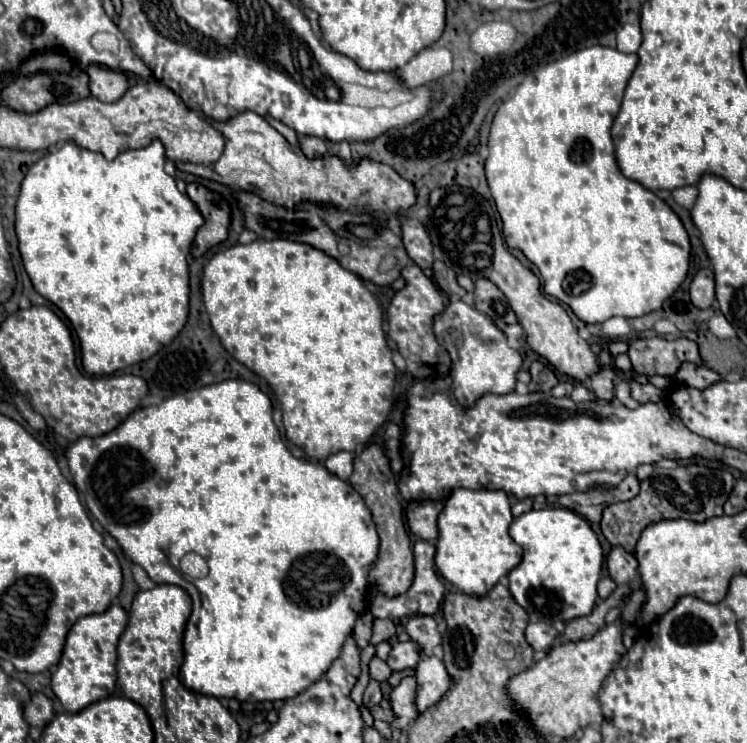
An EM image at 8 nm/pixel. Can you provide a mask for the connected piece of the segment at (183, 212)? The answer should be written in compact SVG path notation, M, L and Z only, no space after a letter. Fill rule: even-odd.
M154 140L150 146L140 148L140 150L124 150L114 160L106 160L98 152L90 152L86 148L80 148L74 142L66 142L60 148L56 148L54 152L40 158L36 164L32 164L20 186L20 196L16 202L16 234L18 234L18 248L20 248L20 254L24 260L24 268L34 284L34 290L40 292L46 300L54 302L72 322L72 326L80 338L80 346L82 346L82 366L88 374L106 376L106 374L114 374L116 370L122 370L126 366L132 366L136 362L148 360L162 346L170 344L180 334L180 330L184 328L184 324L188 320L190 280L188 280L186 256L190 252L190 244L194 242L198 228L204 224L204 218L200 216L200 212L192 204L192 200L188 200L188 196L176 188L174 178L164 172L164 162L166 162L166 156L164 156L164 146L160 140ZM74 244L88 244L86 252L76 252Z

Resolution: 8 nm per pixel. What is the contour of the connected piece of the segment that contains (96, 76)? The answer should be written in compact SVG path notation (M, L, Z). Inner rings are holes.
M92 64L88 66L86 74L90 78L90 94L94 98L100 98L102 102L118 100L128 88L126 76L120 70L110 70L106 66Z

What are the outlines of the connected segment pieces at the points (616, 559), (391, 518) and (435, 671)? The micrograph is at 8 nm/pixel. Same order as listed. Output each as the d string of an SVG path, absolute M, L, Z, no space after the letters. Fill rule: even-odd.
M612 548L608 556L608 572L616 584L628 584L630 580L638 578L638 560L634 554L628 554L624 548Z
M368 446L364 452L360 452L354 458L354 472L350 476L350 484L356 488L356 492L364 498L366 506L370 508L378 534L380 534L380 554L378 560L374 562L370 570L370 578L374 580L376 590L384 592L386 596L398 596L404 594L412 580L414 580L414 558L412 558L412 544L406 534L404 526L404 514L402 514L402 504L398 502L396 494L396 476L392 474L390 460L384 454L384 446Z
M426 656L418 662L416 680L418 680L416 708L420 712L434 706L450 688L450 676L444 668L444 662L436 656Z

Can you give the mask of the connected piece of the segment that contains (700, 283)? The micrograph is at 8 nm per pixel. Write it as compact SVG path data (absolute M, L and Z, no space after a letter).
M702 268L692 284L690 284L690 298L696 308L710 308L714 302L714 274L710 268Z

